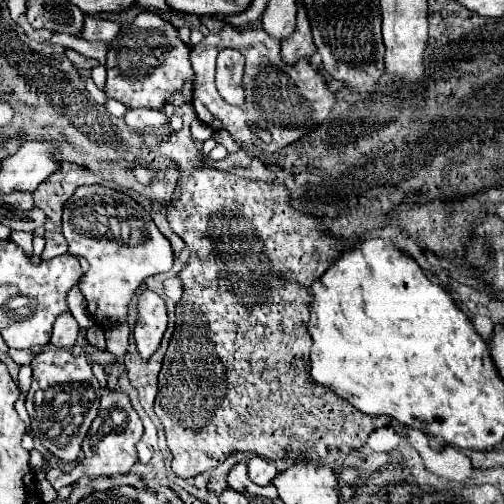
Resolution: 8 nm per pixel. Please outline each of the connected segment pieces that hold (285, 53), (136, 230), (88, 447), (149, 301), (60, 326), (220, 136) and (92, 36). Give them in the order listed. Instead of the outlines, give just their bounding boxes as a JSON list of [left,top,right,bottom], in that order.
[[281,3,317,65],[63,185,173,323],[47,389,143,491],[133,289,167,359],[51,313,79,349],[211,129,241,153],[79,17,119,43]]

